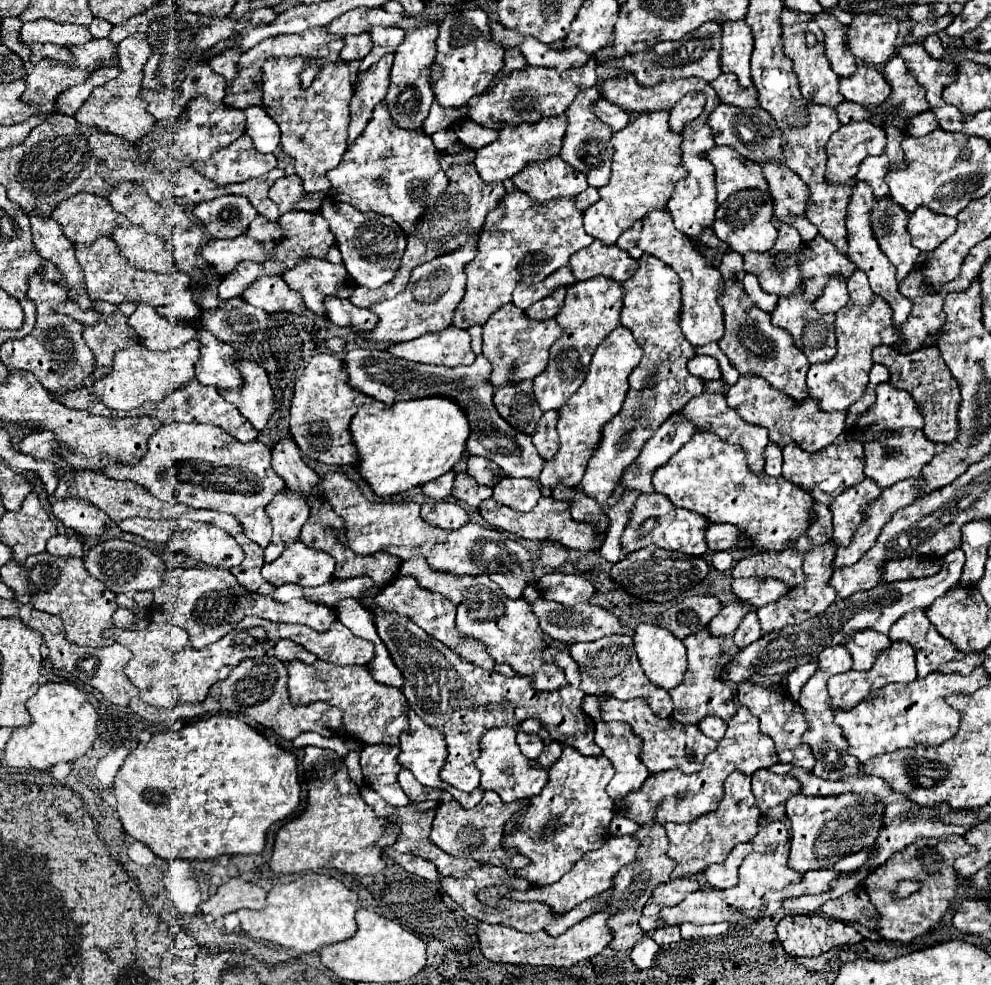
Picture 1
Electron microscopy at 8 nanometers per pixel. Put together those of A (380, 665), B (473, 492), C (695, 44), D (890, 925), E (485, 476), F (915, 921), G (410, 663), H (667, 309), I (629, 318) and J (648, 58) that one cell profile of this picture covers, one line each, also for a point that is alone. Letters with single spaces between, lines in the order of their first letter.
A
B
C J
D F
E
G
H I

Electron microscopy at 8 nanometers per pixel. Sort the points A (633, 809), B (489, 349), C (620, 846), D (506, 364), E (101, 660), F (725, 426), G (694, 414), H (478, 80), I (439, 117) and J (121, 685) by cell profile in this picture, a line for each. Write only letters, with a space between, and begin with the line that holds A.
A
B D
C
E J
F G
H
I

